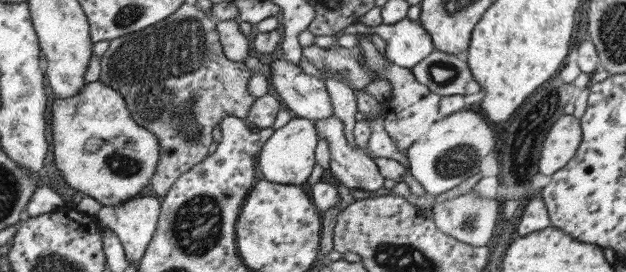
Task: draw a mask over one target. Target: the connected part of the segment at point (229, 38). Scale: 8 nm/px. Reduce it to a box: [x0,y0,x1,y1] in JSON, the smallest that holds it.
[215,19,248,62]

